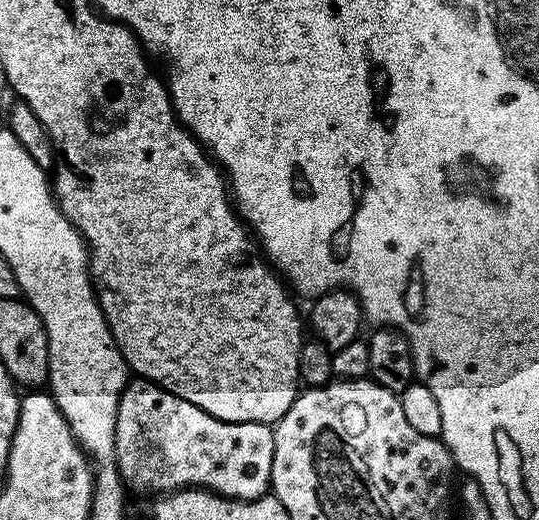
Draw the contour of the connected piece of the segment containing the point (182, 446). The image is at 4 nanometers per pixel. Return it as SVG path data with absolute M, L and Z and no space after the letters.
M133 379L121 392L115 419L115 459L117 460L117 469L121 473L121 480L130 490L138 489L141 493L164 495L186 487L204 487L212 493L220 493L223 497L234 497L236 501L253 501L256 497L264 497L270 492L274 451L273 430L263 423L235 423L212 417L207 411L195 407L195 403L187 403L187 399L179 399L179 395L171 395L171 391L159 387L154 381Z

